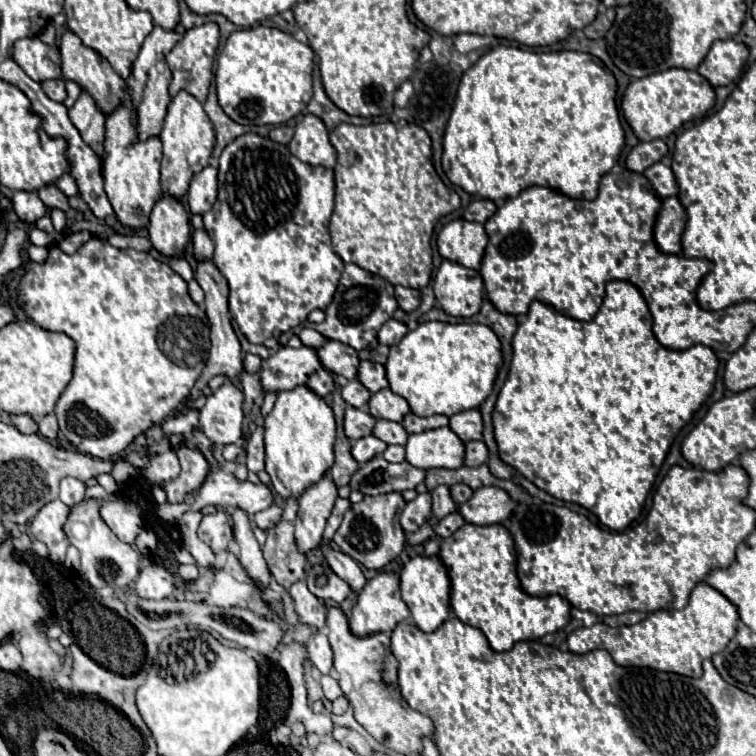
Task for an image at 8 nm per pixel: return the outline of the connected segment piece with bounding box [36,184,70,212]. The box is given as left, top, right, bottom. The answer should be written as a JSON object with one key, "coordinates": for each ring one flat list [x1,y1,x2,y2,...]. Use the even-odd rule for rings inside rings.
{"coordinates":[[48,184,48,186,44,186,44,188,40,188,38,192,38,198,48,206,48,208,60,208,60,210,68,210,70,206,68,206,68,198,54,186,54,184]]}

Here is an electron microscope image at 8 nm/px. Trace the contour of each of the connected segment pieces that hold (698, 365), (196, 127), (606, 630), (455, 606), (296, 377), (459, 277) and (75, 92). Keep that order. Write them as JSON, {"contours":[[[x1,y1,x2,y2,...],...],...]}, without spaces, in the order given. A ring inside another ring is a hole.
{"contours":[[[622,280,608,282,604,302,602,302,598,314,594,316,594,320,590,320,590,322,576,322,574,318,556,314,546,304,532,302,530,310,526,314,526,320,518,326,518,330,512,338,512,362,508,368,508,378,498,394,494,410,492,410,494,438,498,444,500,460,504,464,516,468,524,478,528,478,532,484,536,484,540,490,548,492,550,496,564,500,564,502,580,504,588,512,596,514,596,518,610,530,624,530,642,512,644,500,646,500,646,496,652,488,652,482,666,458,670,444,674,442,674,436,692,418,692,414,702,406,702,402,712,394,714,380,716,380,716,368,718,368,718,358,716,358,714,350,708,346,698,344,698,346,692,346,692,348,680,350,680,352,664,348,652,334,652,316,648,312,644,296,630,282,622,282]],[[180,92,168,106,168,114,164,120,160,140,164,146,162,178,160,178,162,194,180,200,188,192,192,176,208,166,208,160,212,156,212,148,216,142,214,132,212,132,212,122,208,120,204,106,196,98,188,96,186,92]],[[698,582,690,594,688,604,682,610,656,610,634,626,610,628,604,622,596,622,590,628,574,630,566,644,574,654,588,654,592,650,606,650,618,666,640,666,662,672,674,672,680,676,700,678,702,660,722,652,736,634,738,612,736,606,716,592,712,586]],[[464,524,450,538,442,540,438,558,450,578,452,612,464,624,480,628,494,652,506,652,520,640,540,640,544,634,560,630,570,620,570,604,562,596,534,598,520,590,512,536,508,536,502,524]],[[282,346,276,354,264,360,258,372,264,392,282,392,304,386,308,378,320,368,320,360,314,348,290,348]],[[444,260,434,278,434,294,448,316,470,318,480,310,484,284,476,270]],[[70,80,65,82,67,98,64,100,63,104,66,108,72,108,74,106,74,102,78,100,78,96,80,96,80,92,82,92,80,86,76,84,76,82,72,82]]]}

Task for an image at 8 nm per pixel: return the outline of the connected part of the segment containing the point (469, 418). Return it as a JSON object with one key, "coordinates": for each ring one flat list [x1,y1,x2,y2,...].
{"coordinates":[[466,410,450,416,450,430,462,440,482,440,482,416,478,410]]}

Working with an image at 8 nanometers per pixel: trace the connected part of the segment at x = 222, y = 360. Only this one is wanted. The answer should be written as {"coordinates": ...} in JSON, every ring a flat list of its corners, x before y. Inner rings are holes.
{"coordinates":[[198,262,196,266,196,274,194,274,196,282,200,284,200,288,204,290,206,294,206,316,208,316,208,322,210,322,210,354,208,354,208,362,202,370,202,374,197,380,192,392,190,392,190,398,196,398,200,396,205,386,208,385,211,378,214,376,228,376,230,380,236,380,242,376,244,372,244,364,242,364,242,348,240,348,240,342,238,342,238,336,232,328,232,320,230,320,230,310,228,310,228,282,224,280,224,276,220,274,220,270,212,264,212,262]]}

